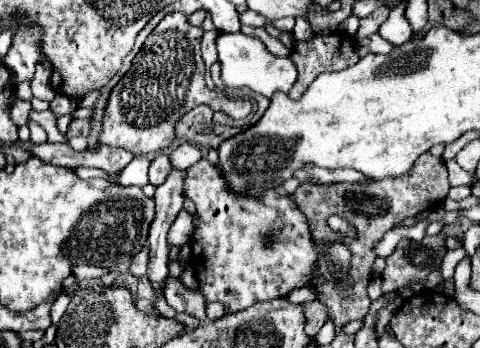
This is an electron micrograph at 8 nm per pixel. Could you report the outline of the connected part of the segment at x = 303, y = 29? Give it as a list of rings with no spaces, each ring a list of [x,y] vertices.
[[[297,17],[295,19],[293,34],[298,41],[306,41],[314,36],[310,23],[307,19],[302,17]]]

